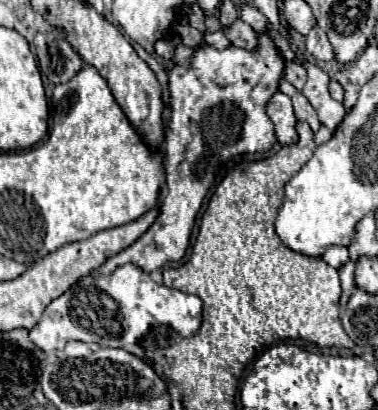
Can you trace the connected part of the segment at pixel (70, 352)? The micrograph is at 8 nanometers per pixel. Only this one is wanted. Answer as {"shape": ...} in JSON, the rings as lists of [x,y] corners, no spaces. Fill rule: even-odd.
{"shape":[[[70,341],[66,347],[64,347],[64,353],[68,357],[88,357],[90,353],[94,353],[96,349],[100,349],[100,345],[96,343],[84,343],[84,341]]]}

